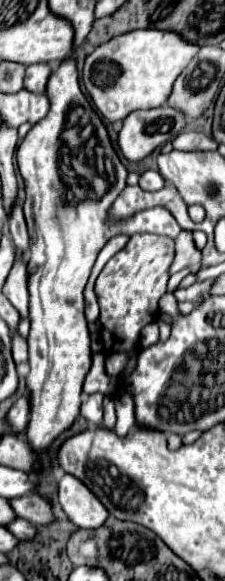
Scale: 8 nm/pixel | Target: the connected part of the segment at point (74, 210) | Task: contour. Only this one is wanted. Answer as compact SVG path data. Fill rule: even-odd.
M72 59L52 71L46 95L50 99L48 115L28 131L16 151L18 167L26 183L24 217L30 235L30 373L26 385L30 389L32 411L26 435L36 453L44 453L56 435L72 425L80 411L82 381L92 361L82 291L98 251L116 235L156 233L174 239L182 231L172 213L160 205L140 211L116 227L108 227L106 213L126 187L128 169L114 151L100 115L82 95ZM80 193L100 193L100 199L80 199Z

